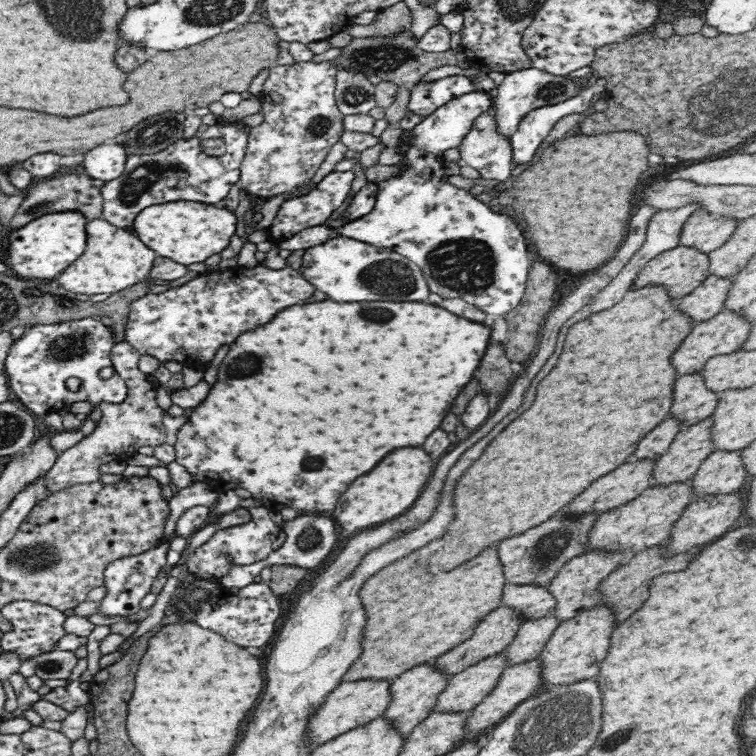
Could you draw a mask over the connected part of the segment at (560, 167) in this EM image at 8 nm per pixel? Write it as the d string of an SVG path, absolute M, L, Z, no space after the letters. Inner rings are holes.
M612 132L612 134L602 134L602 136L570 136L570 138L564 138L564 140L558 140L554 142L550 148L546 148L540 158L530 164L518 178L513 181L514 186L514 198L518 200L520 208L522 208L522 220L526 222L526 228L530 230L530 236L532 236L532 242L536 244L536 250L542 258L548 258L550 262L554 262L556 266L560 268L566 268L572 272L584 273L594 270L596 266L604 264L606 260L610 260L610 256L614 256L614 252L618 250L618 244L622 242L622 236L624 236L624 226L628 222L628 214L632 210L632 188L636 188L636 180L638 176L648 170L648 144L644 140L645 136L640 134L634 134L634 132Z

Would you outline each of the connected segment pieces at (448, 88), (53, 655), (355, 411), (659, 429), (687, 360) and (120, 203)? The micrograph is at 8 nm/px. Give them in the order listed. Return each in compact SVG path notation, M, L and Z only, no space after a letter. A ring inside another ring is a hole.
M457 74L431 83L417 83L412 89L408 109L418 115L429 116L443 104L457 96L472 92L472 82L465 75Z
M51 651L39 655L36 659L35 674L42 680L67 679L72 669L76 667L79 659L75 652Z
M314 302L306 306L294 306L278 314L272 322L258 326L250 332L238 334L229 346L226 358L218 365L218 380L212 384L210 394L202 404L193 408L186 423L177 433L174 444L175 461L190 472L195 481L210 484L218 491L245 488L252 498L261 500L267 508L282 504L301 513L330 512L340 500L340 494L362 474L370 472L388 452L404 446L422 446L430 432L434 432L450 410L458 392L470 382L474 370L478 368L482 354L490 344L490 326L458 318L444 308L422 304L422 302Z
M668 418L668 420L664 420L650 434L646 434L646 438L642 438L638 448L634 450L634 456L638 460L656 459L667 450L670 442L674 440L674 434L681 429L680 423L676 419Z
M723 308L716 316L702 321L692 328L690 336L686 336L686 340L680 344L678 352L672 354L670 362L680 376L699 373L704 368L706 361L713 356L727 355L740 349L740 344L750 334L751 324L744 317Z
M221 119L212 126L201 124L198 131L188 139L184 136L162 151L127 156L123 174L110 180L101 189L103 210L101 218L117 226L132 227L134 216L153 204L187 200L188 202L219 205L228 190L241 176L241 164L246 155L249 131L245 126ZM204 140L223 140L226 154L208 156L202 151Z

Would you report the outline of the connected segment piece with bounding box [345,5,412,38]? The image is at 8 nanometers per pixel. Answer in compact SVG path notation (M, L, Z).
M389 6L377 12L374 21L369 25L350 24L345 30L352 38L368 38L368 36L394 36L400 30L409 30L412 15L408 7Z

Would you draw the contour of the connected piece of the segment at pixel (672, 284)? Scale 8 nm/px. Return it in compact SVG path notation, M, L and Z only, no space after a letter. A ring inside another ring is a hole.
M678 246L649 260L638 272L630 288L662 286L675 302L690 294L710 276L708 256L698 250Z

